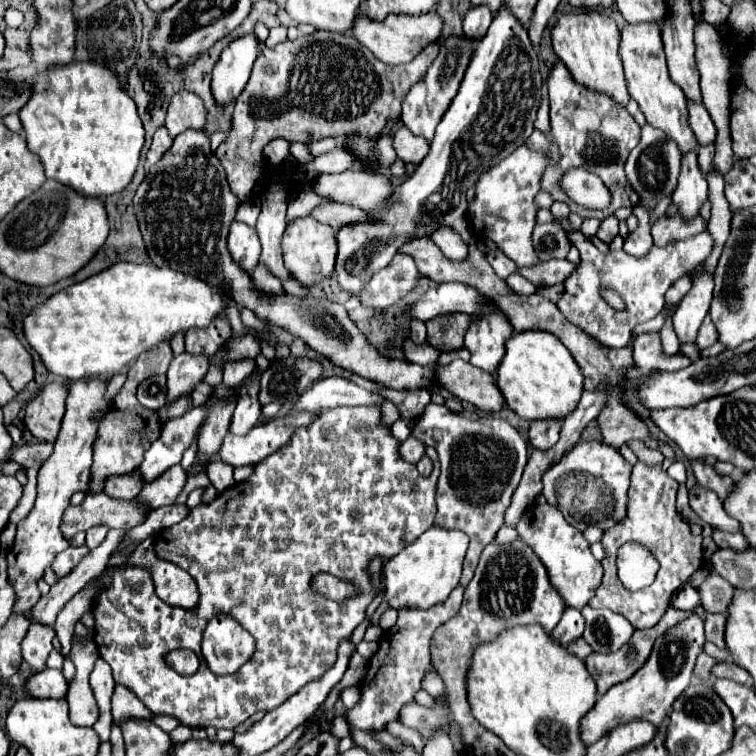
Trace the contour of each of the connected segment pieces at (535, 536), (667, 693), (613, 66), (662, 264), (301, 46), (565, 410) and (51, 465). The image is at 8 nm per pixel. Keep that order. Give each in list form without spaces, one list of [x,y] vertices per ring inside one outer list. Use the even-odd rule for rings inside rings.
[[[539,496],[537,502],[525,512],[521,522],[517,524],[517,532],[519,532],[519,540],[529,544],[533,552],[539,556],[539,560],[547,568],[551,584],[557,588],[565,604],[569,608],[583,610],[589,604],[589,600],[595,596],[595,590],[599,588],[603,578],[603,566],[591,554],[589,542],[583,538],[583,534],[577,528],[569,526],[561,516],[561,512],[557,512],[557,508],[545,504],[543,496]]]
[[[697,614],[687,616],[685,620],[671,626],[665,634],[661,634],[653,644],[645,666],[641,666],[629,680],[613,686],[605,696],[597,700],[593,710],[585,716],[585,720],[581,722],[581,738],[585,740],[585,744],[593,744],[597,738],[605,736],[605,732],[613,730],[613,726],[619,726],[631,718],[645,718],[651,724],[667,722],[673,702],[691,684],[693,666],[697,656],[703,652],[703,644],[703,618]]]
[[[583,12],[583,14],[563,14],[557,24],[551,30],[553,38],[553,50],[559,56],[559,60],[567,66],[573,80],[587,90],[599,92],[609,96],[615,104],[627,106],[629,92],[625,86],[625,74],[623,74],[623,62],[619,56],[619,42],[621,32],[617,24],[599,12]]]
[[[567,232],[567,238],[571,246],[577,246],[580,253],[581,264],[577,272],[573,272],[565,280],[565,292],[561,300],[557,302],[557,308],[561,314],[575,324],[577,328],[585,330],[587,336],[591,336],[599,346],[603,348],[623,348],[627,346],[627,340],[631,338],[631,330],[637,324],[643,324],[651,318],[655,318],[663,306],[665,306],[665,292],[671,288],[675,280],[685,276],[687,272],[695,270],[711,252],[713,240],[709,232],[701,232],[697,236],[691,236],[687,240],[673,242],[665,248],[653,246],[649,256],[635,260],[633,256],[625,254],[623,250],[615,252],[611,250],[607,256],[601,254],[591,240],[587,240],[581,232]],[[601,288],[615,290],[621,300],[625,300],[625,310],[615,310],[607,304],[607,300],[601,296]]]
[[[325,30],[297,40],[285,40],[273,48],[265,46],[245,90],[235,102],[231,130],[215,150],[235,196],[241,202],[249,200],[249,194],[257,188],[257,180],[261,180],[261,168],[253,168],[253,164],[261,164],[263,148],[275,138],[315,142],[323,138],[345,138],[349,134],[379,136],[389,120],[401,118],[401,106],[409,88],[425,78],[437,54],[439,42],[433,42],[411,62],[389,66],[377,60],[369,48],[361,46],[351,32]]]
[[[525,330],[515,332],[505,342],[505,356],[497,366],[497,386],[507,406],[525,420],[565,418],[581,398],[583,374],[557,336],[541,330]]]
[[[89,380],[89,382],[73,382],[67,396],[67,412],[61,422],[59,436],[55,440],[53,454],[45,460],[37,474],[37,500],[33,510],[25,520],[17,524],[17,533],[13,546],[7,552],[7,574],[9,584],[15,590],[15,606],[13,614],[27,614],[29,608],[41,598],[37,582],[43,578],[45,570],[53,564],[55,556],[64,551],[70,542],[66,540],[59,524],[64,511],[70,504],[71,496],[77,491],[87,492],[91,486],[91,465],[93,452],[91,444],[97,434],[97,426],[103,418],[103,410],[109,408],[105,400],[105,382]]]

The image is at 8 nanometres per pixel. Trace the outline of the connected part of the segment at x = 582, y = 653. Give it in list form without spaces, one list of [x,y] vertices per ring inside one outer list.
[[[581,638],[581,640],[575,640],[573,644],[569,644],[569,654],[575,654],[579,660],[585,660],[589,654],[593,654],[593,650],[591,650],[591,646]]]

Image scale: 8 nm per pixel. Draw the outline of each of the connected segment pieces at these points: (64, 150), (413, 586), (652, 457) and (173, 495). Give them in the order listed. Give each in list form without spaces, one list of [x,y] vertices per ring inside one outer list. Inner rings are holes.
[[[71,62],[47,66],[43,74],[37,74],[31,82],[29,102],[19,110],[19,118],[25,130],[27,146],[31,152],[39,154],[45,176],[53,178],[83,196],[109,196],[123,190],[139,162],[139,150],[145,140],[145,130],[141,118],[137,116],[137,106],[133,98],[119,88],[119,76],[95,62]]]
[[[429,528],[413,544],[405,546],[399,554],[389,558],[383,566],[385,602],[395,610],[425,610],[443,602],[449,592],[459,584],[461,564],[469,546],[469,538],[459,530]]]
[[[629,440],[627,446],[633,450],[633,454],[635,454],[641,462],[645,462],[645,464],[649,464],[649,466],[657,466],[657,464],[663,462],[663,454],[661,454],[659,450],[647,448],[643,440]]]
[[[175,464],[173,468],[169,468],[169,472],[163,472],[157,480],[151,480],[149,484],[145,484],[145,488],[139,494],[139,500],[149,504],[151,510],[159,506],[175,504],[185,482],[187,482],[185,470],[179,464]]]

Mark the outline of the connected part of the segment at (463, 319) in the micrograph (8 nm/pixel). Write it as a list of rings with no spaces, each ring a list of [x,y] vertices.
[[[445,314],[439,318],[433,318],[427,332],[427,342],[443,352],[455,350],[463,346],[463,336],[465,328],[469,326],[469,316],[467,314]]]

